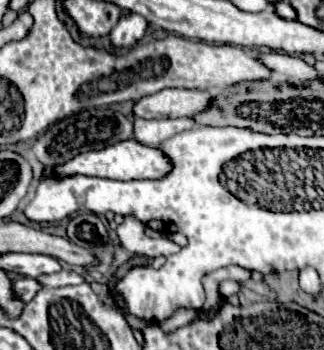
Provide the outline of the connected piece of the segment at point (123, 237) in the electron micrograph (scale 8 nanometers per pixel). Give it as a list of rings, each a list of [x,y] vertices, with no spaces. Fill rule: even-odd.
[[[124,217],[124,223],[118,225],[116,233],[120,243],[136,255],[148,255],[148,257],[158,257],[166,253],[174,253],[174,241],[168,237],[148,237],[146,225],[140,223],[136,217]]]

